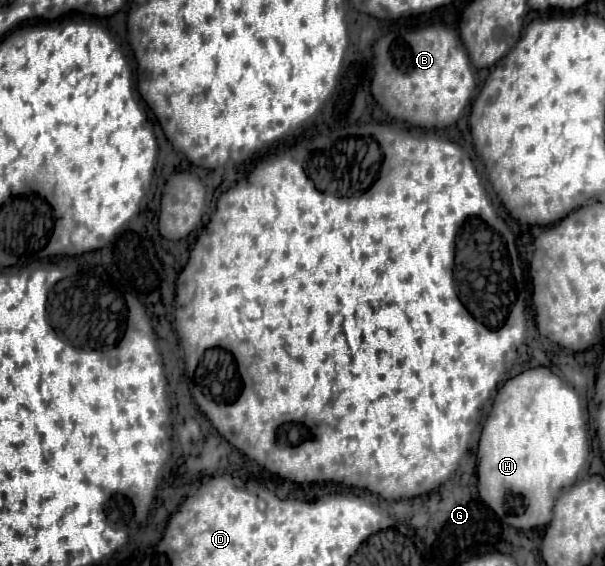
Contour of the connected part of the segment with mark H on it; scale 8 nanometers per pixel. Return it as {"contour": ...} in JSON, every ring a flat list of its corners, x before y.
{"contour":[[545,367,531,369,503,385,485,425,487,429,483,427,481,431,477,451,479,497,497,513,501,521,513,525,515,529,539,529,549,525,553,517,553,501,557,501,561,489,577,483,579,471,583,469,589,455,579,395,575,393,573,387,569,387,549,369]]}

